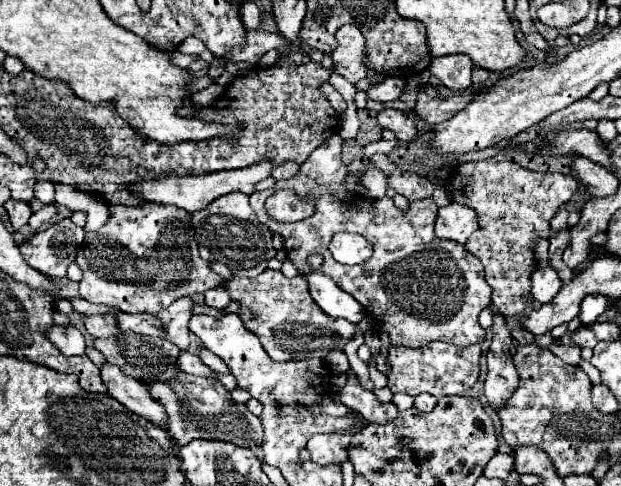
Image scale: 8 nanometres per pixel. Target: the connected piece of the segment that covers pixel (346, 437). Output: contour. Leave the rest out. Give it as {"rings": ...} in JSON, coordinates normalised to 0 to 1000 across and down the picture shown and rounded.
{"rings":[[[562,844],[559,856],[568,860],[568,872],[539,893],[510,893],[494,909],[494,926],[501,930],[501,947],[523,959],[523,955],[552,955],[562,947],[562,909],[568,893],[581,881],[585,856],[575,844]]]}

